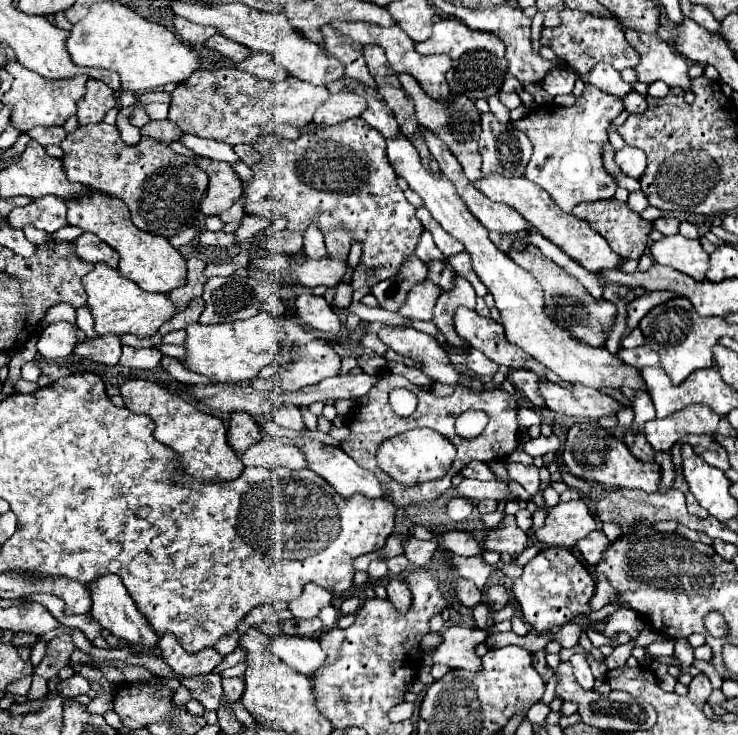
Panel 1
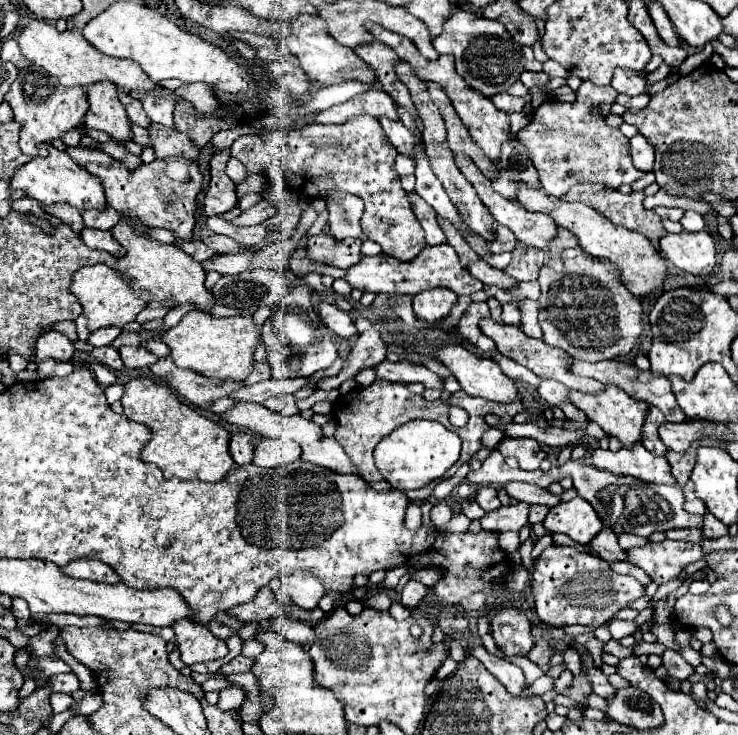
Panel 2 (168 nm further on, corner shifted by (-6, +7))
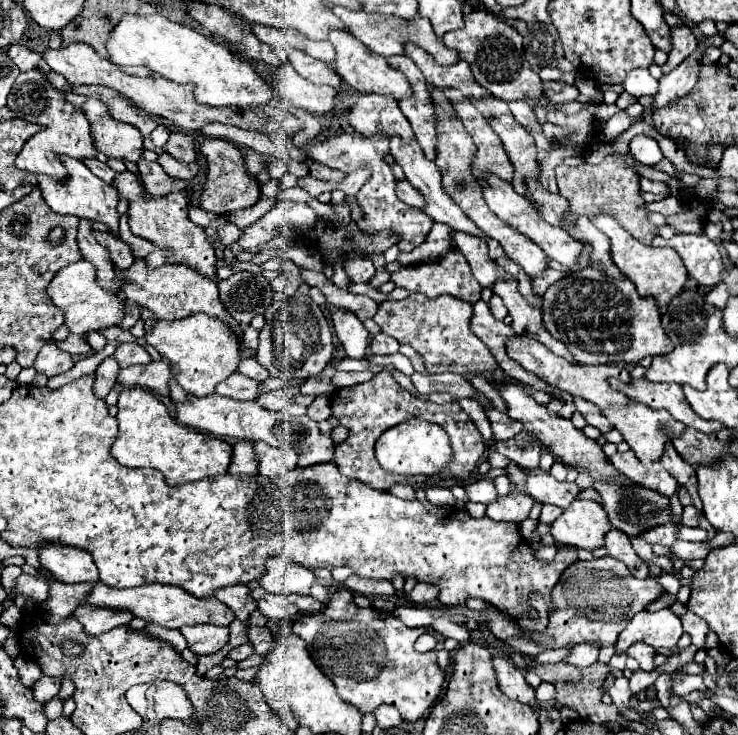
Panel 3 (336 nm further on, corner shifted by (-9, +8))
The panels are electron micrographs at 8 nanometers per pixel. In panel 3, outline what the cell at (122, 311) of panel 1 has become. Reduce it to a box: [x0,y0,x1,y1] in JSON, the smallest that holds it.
[47,260,125,336]

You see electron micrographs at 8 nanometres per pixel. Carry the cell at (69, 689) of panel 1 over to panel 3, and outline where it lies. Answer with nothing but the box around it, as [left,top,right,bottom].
[31,676,61,704]

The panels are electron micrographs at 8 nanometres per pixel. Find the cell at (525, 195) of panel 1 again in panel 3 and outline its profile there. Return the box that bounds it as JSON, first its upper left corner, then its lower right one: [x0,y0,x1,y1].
[591,216,689,306]

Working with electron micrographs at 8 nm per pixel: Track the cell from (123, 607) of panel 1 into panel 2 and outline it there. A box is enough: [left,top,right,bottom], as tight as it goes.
[62,559,120,585]

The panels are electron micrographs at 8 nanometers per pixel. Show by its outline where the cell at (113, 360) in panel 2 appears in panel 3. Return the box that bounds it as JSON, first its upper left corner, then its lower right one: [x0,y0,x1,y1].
[93,358,119,398]

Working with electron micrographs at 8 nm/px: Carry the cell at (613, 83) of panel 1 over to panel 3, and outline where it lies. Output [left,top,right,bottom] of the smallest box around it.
[623,70,659,98]

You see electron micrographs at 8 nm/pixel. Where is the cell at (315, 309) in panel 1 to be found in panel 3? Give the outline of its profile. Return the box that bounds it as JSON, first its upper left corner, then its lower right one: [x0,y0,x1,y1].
[331,310,369,360]

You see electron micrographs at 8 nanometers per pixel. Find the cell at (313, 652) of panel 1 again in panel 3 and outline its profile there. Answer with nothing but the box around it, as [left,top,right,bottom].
[257,594,297,620]

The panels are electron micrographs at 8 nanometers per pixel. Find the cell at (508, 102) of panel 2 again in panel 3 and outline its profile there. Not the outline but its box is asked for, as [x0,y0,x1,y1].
[509,102,535,128]

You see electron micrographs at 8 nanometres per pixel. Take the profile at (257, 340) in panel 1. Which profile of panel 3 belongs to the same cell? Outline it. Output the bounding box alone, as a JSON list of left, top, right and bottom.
[143,314,243,396]

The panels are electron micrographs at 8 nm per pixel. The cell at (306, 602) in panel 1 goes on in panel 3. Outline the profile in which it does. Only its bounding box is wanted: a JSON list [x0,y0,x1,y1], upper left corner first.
[259,556,315,594]

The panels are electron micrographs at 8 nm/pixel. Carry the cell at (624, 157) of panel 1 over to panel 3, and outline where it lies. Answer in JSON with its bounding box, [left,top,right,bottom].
[629,134,663,166]

